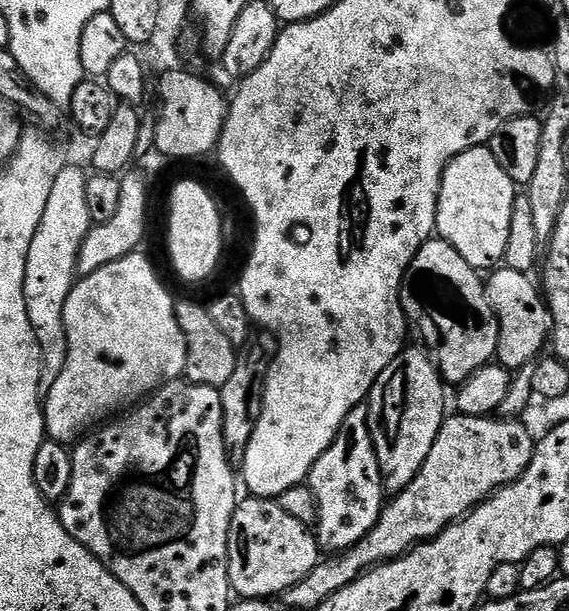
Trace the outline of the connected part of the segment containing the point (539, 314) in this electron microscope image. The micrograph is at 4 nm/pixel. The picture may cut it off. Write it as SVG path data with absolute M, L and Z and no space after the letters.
M499 268L485 282L487 299L499 325L497 362L508 372L516 372L523 365L536 361L544 353L543 345L546 347L551 337L553 323L551 312L547 308L547 299L541 293L536 279L535 282L533 279L531 274Z

